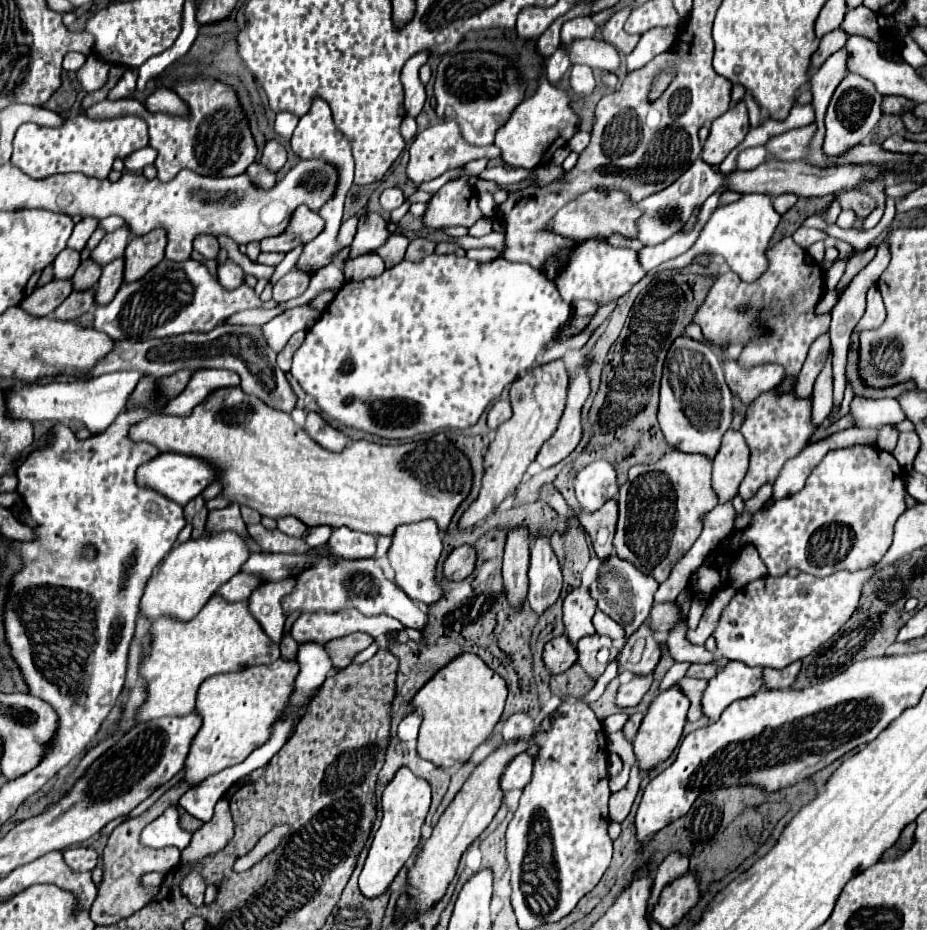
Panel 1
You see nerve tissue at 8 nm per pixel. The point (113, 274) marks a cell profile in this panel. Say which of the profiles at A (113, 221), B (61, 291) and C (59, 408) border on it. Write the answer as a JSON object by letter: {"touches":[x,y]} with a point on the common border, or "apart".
{"A":"apart","B":"apart","C":"apart"}

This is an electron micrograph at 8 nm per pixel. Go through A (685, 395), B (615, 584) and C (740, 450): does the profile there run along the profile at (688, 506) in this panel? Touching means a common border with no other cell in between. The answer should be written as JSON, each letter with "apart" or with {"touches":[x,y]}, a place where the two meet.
{"A":{"touches":[691,452]},"B":{"touches":[637,566]},"C":{"touches":[711,481]}}

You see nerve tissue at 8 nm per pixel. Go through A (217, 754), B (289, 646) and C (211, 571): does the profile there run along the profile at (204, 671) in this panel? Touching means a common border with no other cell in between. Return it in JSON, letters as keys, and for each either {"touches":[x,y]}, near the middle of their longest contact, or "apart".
{"A":{"touches":[230,673]},"B":{"touches":[279,650]},"C":{"touches":[182,620]}}

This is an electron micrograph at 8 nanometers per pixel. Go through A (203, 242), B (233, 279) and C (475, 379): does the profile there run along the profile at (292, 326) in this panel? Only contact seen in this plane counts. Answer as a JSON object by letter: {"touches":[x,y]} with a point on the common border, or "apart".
{"A":"apart","B":"apart","C":{"touches":[314,322]}}

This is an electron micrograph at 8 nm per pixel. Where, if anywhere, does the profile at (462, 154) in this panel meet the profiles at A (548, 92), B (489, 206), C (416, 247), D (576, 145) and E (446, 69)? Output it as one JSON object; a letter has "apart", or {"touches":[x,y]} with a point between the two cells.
{"A":{"touches":[499,148]},"B":"apart","C":"apart","D":"apart","E":{"touches":[462,136]}}

